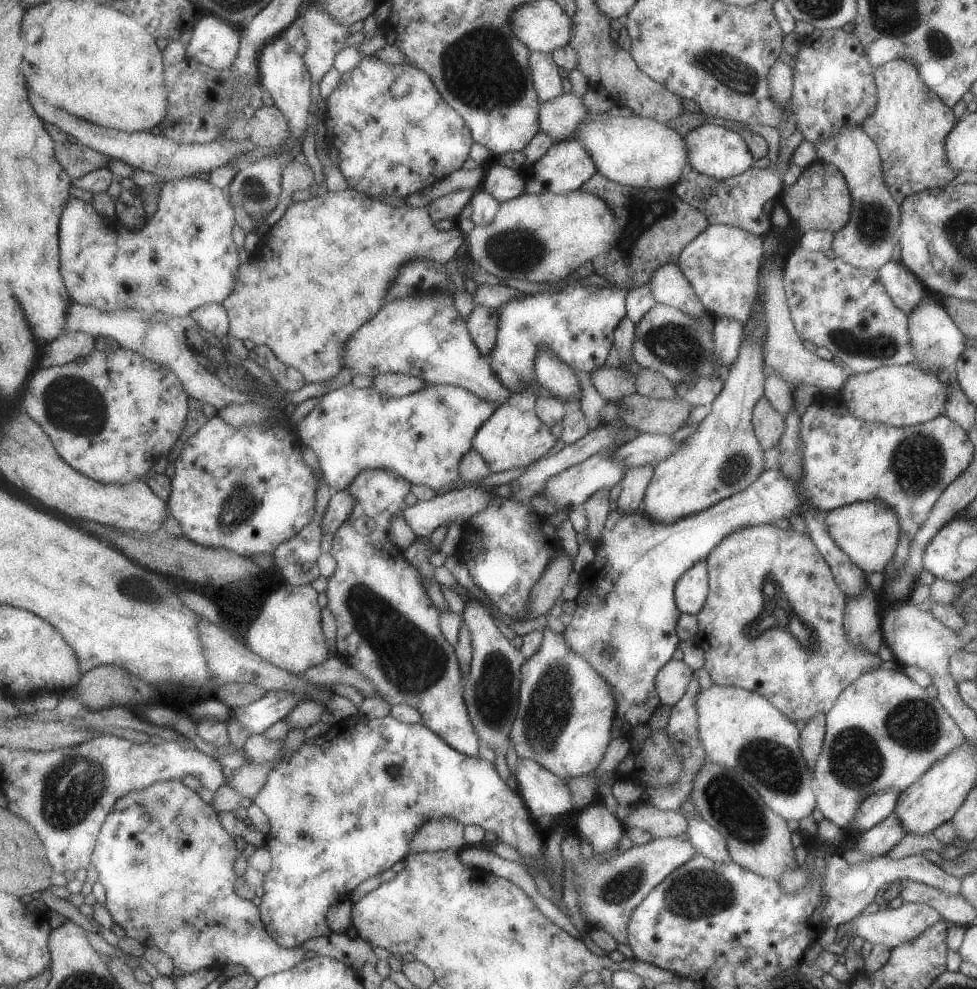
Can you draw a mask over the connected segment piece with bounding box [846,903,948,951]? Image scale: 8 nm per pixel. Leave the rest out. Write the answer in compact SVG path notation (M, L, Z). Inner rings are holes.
M904 903L893 910L887 908L872 914L858 915L852 921L849 921L854 923L852 927L849 922L846 924L847 928L856 929L854 936L861 936L865 940L869 940L873 945L884 944L891 951L900 945L914 941L917 936L920 936L920 933L940 921L948 924L945 918L931 906L924 903Z

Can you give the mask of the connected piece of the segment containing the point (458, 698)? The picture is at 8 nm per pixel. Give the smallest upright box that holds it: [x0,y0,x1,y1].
[328,469,484,757]

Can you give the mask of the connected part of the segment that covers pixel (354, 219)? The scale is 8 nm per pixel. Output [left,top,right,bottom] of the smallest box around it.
[225,188,467,383]

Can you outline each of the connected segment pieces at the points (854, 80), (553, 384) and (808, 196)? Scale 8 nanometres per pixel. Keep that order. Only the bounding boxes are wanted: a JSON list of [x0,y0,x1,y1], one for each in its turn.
[[788,28,878,145],[537,348,582,402],[782,159,852,234]]

